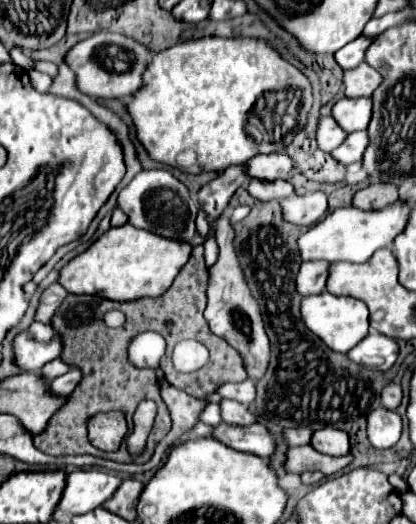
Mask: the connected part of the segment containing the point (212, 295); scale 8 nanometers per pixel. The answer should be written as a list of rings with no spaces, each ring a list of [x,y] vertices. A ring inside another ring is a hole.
[[[223,214],[215,222],[215,232],[217,232],[217,244],[219,244],[219,258],[217,262],[209,268],[209,288],[207,288],[207,308],[205,308],[205,318],[211,326],[211,330],[217,336],[227,336],[227,342],[241,352],[245,358],[245,370],[247,370],[247,380],[241,384],[221,384],[217,392],[227,392],[221,394],[223,398],[237,400],[245,406],[249,406],[255,400],[255,384],[257,380],[265,374],[265,368],[269,364],[269,338],[263,328],[261,312],[257,308],[257,300],[249,294],[249,288],[245,284],[245,278],[241,276],[241,268],[237,264],[237,254],[233,248],[233,228],[229,224],[227,214]]]

